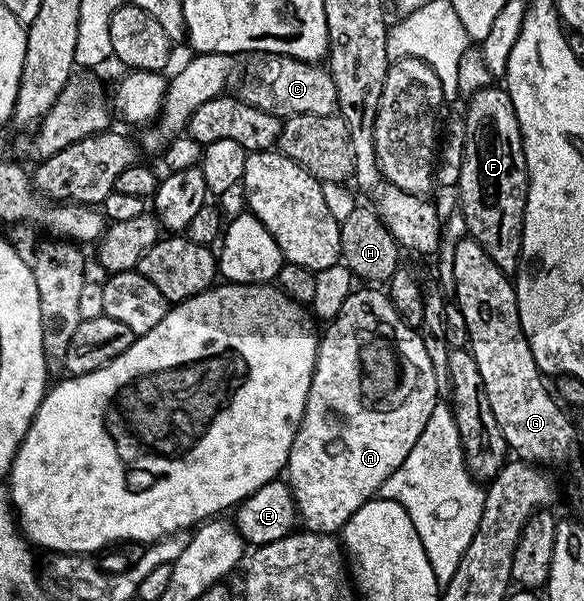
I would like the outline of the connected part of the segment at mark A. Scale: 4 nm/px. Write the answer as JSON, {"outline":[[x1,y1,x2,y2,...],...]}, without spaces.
{"outline":[[354,289,347,300,343,300,339,316,324,329,325,334,323,330,317,343,315,372,307,392,305,415,291,444,287,481,297,501,300,525,311,534,336,535,347,520,380,491,391,472,407,460,411,448,415,448,415,440,423,436,427,419,439,404,439,391,435,368,431,368,420,333,395,312,384,289]]}

